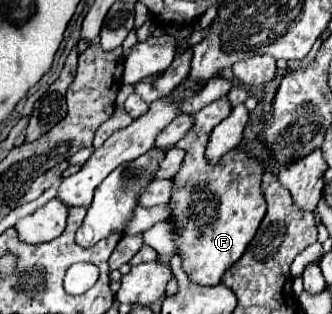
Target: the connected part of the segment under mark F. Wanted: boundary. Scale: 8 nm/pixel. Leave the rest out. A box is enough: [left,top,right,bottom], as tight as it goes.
[168,96,266,286]

